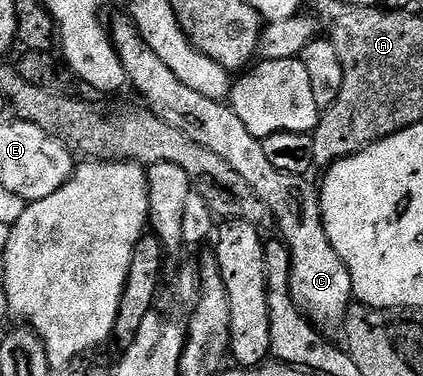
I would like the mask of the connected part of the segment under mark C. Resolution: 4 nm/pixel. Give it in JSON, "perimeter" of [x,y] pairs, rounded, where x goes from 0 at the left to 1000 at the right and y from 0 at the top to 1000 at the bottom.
{"perimeter":[[[303,43],[270,51],[262,96],[296,181],[303,223],[314,223],[355,269],[350,277],[359,298],[423,338],[423,348],[433,348],[461,380],[522,418],[534,441],[553,449],[582,481],[577,489],[600,503],[612,529],[636,548],[643,585],[664,596],[664,620],[683,649],[683,684],[693,691],[690,787],[754,851],[813,856],[830,822],[825,801],[837,798],[835,745],[806,684],[804,660],[790,652],[768,612],[752,495],[738,492],[728,468],[660,455],[660,444],[650,444],[650,434],[641,434],[641,423],[631,423],[622,407],[617,375],[593,359],[584,338],[574,338],[551,287],[435,226],[414,189],[404,189],[404,178],[395,178],[395,168],[385,168],[385,157],[348,120]]]}

